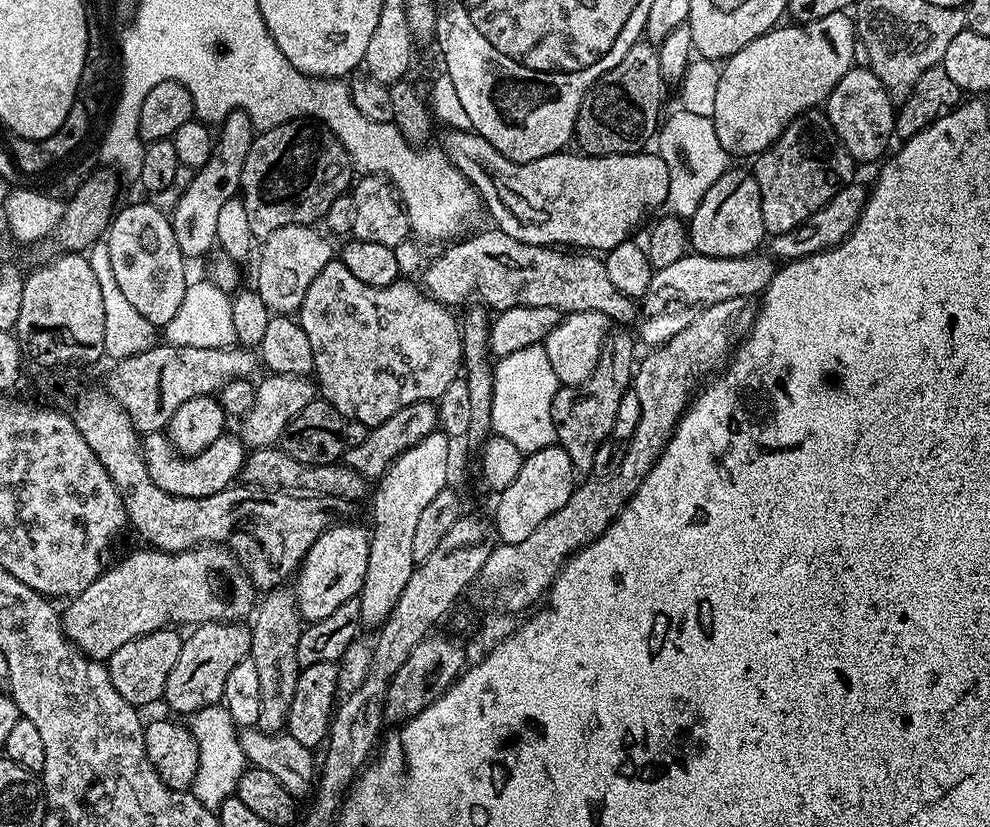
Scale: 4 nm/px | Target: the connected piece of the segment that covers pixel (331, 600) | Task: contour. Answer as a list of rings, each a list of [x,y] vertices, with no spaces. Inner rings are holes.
[[[333,523],[310,546],[294,580],[296,601],[305,621],[330,618],[342,602],[357,599],[366,578],[366,566],[370,558],[370,532],[360,524]]]

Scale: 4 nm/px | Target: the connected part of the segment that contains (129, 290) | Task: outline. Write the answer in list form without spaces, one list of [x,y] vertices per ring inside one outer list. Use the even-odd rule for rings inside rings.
[[[151,202],[132,204],[111,217],[106,233],[114,279],[131,304],[152,324],[163,326],[178,314],[190,280],[184,277],[186,257],[174,242],[172,221]]]

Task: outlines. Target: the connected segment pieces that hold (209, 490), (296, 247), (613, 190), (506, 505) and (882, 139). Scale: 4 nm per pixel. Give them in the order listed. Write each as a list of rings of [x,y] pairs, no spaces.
[[[146,432],[142,436],[144,461],[150,470],[150,478],[156,486],[162,486],[168,494],[182,498],[204,498],[218,494],[224,488],[233,487],[243,473],[246,459],[246,445],[239,435],[225,434],[208,449],[196,456],[181,455],[164,432]]]
[[[307,224],[282,226],[261,243],[254,288],[271,313],[297,313],[310,283],[322,272],[322,267],[334,258],[334,248],[332,252],[331,244],[316,230],[318,229]]]
[[[447,129],[445,136],[440,142],[441,151],[447,154],[448,160],[455,168],[462,173],[462,175],[470,181],[476,192],[479,193],[483,207],[489,210],[493,220],[491,220],[495,227],[515,238],[520,242],[526,242],[527,245],[546,245],[553,246],[571,246],[580,250],[587,250],[590,252],[607,253],[609,250],[615,248],[616,245],[629,239],[630,233],[640,222],[644,215],[650,213],[652,210],[657,210],[663,207],[668,194],[668,186],[670,184],[670,175],[668,175],[668,166],[666,162],[658,156],[656,152],[649,150],[638,151],[634,154],[626,155],[606,155],[606,156],[588,156],[578,152],[570,154],[571,151],[565,150],[563,152],[555,152],[554,155],[544,155],[542,158],[528,160],[526,163],[516,163],[512,159],[508,159],[500,151],[496,150],[494,146],[487,142],[486,138],[482,138],[477,132],[471,129]]]
[[[559,443],[538,450],[537,453],[525,455],[522,462],[522,470],[518,470],[518,478],[506,486],[506,490],[498,493],[500,500],[496,504],[496,516],[494,515],[494,527],[501,544],[517,544],[526,542],[526,538],[554,510],[566,506],[570,494],[575,490],[578,483],[578,473],[574,462],[570,462],[570,454],[561,448]]]
[[[853,66],[829,94],[826,111],[828,121],[834,126],[842,146],[846,146],[853,160],[879,161],[889,151],[888,143],[894,140],[896,131],[896,108],[892,95],[886,86],[882,86],[882,82],[878,82],[871,68]]]

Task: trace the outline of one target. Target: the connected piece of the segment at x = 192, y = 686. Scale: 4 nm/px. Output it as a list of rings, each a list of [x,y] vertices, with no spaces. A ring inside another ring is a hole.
[[[247,623],[234,624],[197,624],[191,629],[189,636],[183,637],[184,645],[178,654],[178,662],[174,662],[174,670],[170,670],[170,678],[166,678],[166,690],[163,703],[168,703],[176,712],[195,714],[203,708],[220,704],[226,690],[226,678],[230,670],[238,666],[238,662],[249,659],[252,651],[252,630]]]

